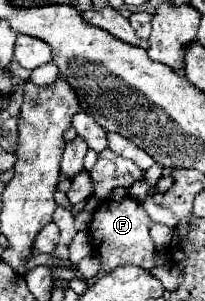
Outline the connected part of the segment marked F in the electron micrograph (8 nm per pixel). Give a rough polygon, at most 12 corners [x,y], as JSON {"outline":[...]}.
{"outline":[[130,197],[93,213],[103,271],[155,267],[151,219]]}

